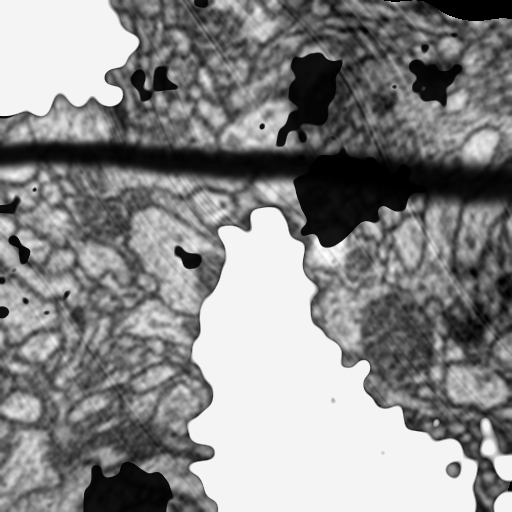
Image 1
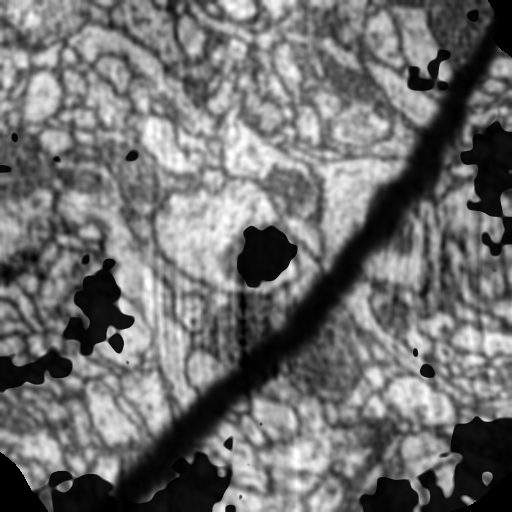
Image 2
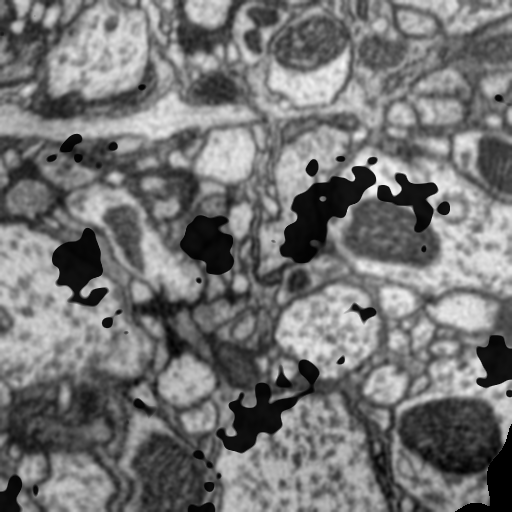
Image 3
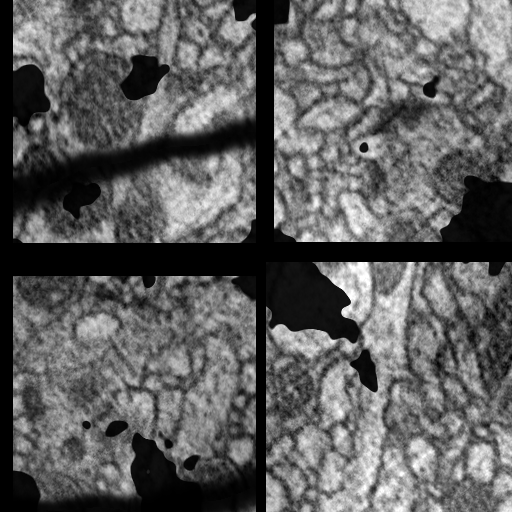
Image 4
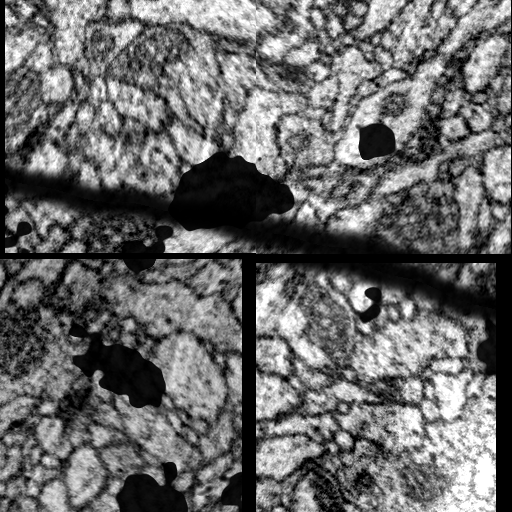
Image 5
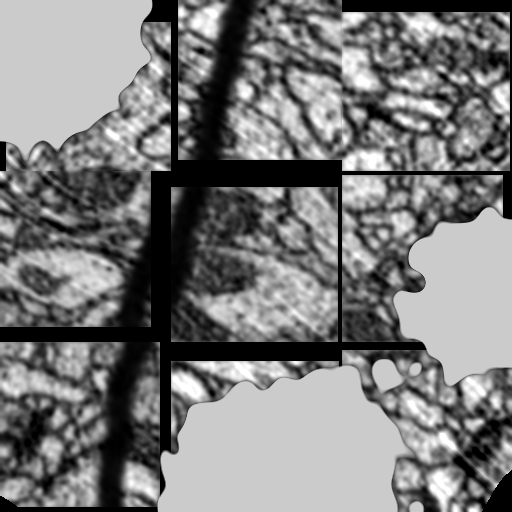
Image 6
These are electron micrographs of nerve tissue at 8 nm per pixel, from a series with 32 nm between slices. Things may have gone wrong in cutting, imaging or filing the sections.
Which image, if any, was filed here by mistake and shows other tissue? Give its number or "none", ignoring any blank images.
3

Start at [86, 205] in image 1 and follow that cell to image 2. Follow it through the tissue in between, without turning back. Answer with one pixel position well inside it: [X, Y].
[143, 180]

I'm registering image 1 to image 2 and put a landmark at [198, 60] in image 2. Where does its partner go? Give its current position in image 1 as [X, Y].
[63, 338]

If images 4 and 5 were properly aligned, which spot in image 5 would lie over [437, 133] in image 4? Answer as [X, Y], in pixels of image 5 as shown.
[62, 371]

